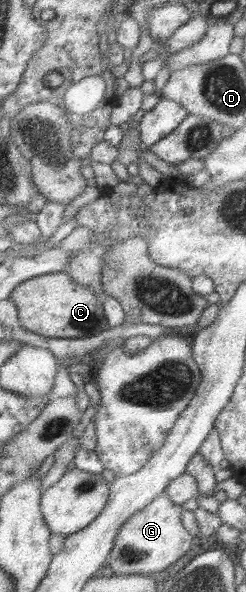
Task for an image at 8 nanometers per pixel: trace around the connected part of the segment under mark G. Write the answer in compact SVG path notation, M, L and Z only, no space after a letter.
M167 492L152 504L132 516L120 530L116 546L109 558L115 574L150 574L156 570L168 570L178 560L182 560L192 548L196 536L184 524L186 509L176 504Z

